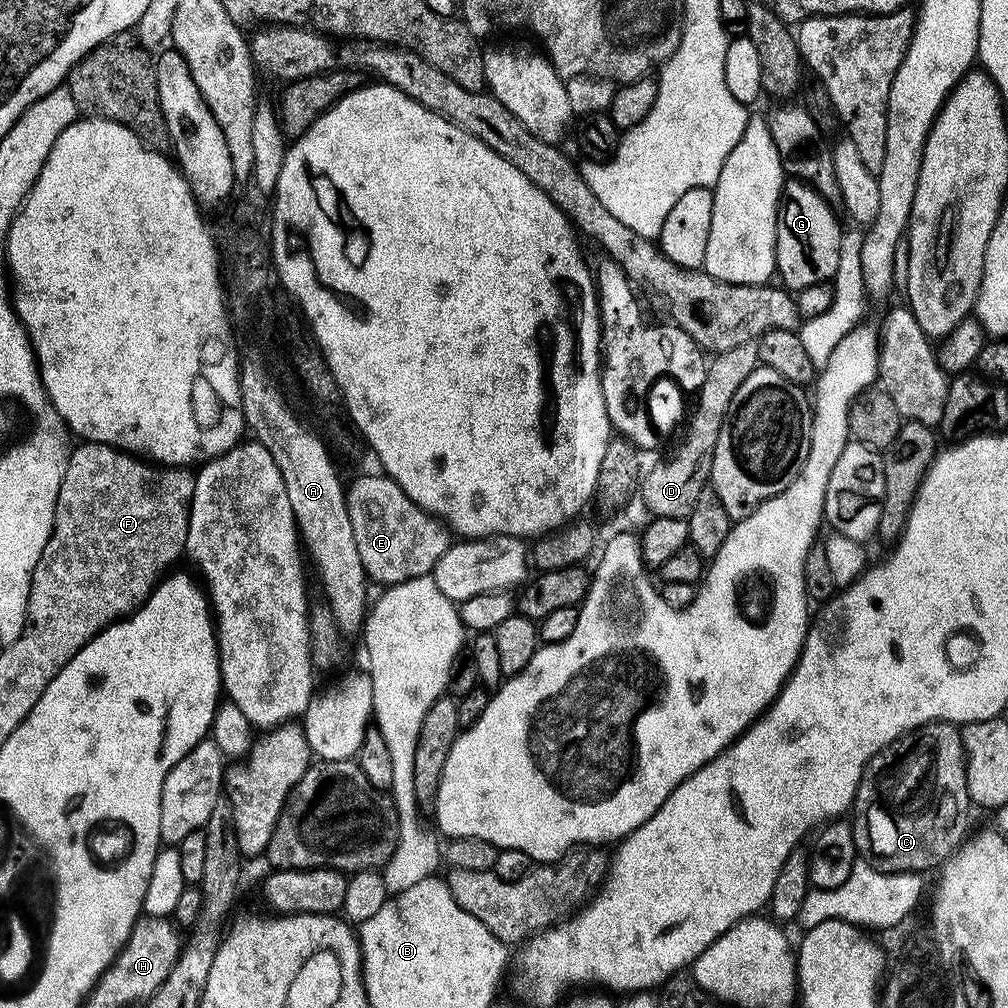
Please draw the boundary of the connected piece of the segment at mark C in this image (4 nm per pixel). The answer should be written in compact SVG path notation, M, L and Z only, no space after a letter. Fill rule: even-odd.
M939 720L933 724L923 724L921 728L916 728L912 732L907 732L905 736L899 736L894 742L890 742L873 759L871 765L862 774L860 785L856 791L854 801L854 813L856 820L852 824L852 833L856 838L857 853L872 851L871 859L875 867L882 872L918 872L928 874L928 871L939 869L960 848L965 839L964 828L960 825L960 819L964 816L964 811L970 808L968 791L966 790L966 774L964 773L964 743L960 741L961 729L955 724L945 724Z

